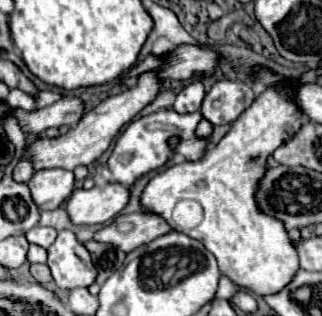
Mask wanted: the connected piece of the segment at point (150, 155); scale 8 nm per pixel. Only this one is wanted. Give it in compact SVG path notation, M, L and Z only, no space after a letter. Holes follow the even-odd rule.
M162 109L162 111L156 111L152 115L132 121L126 127L126 131L120 135L120 139L116 141L114 153L108 159L108 169L112 171L112 181L130 185L138 177L146 175L148 171L162 167L174 155L182 155L184 159L198 159L198 155L202 155L202 151L206 149L206 143L208 143L204 139L194 139L194 127L198 125L198 121L200 121L200 113L178 115L172 109ZM170 135L178 135L182 139L182 147L178 147L178 151L170 151L170 147L166 147L166 139L170 139Z

